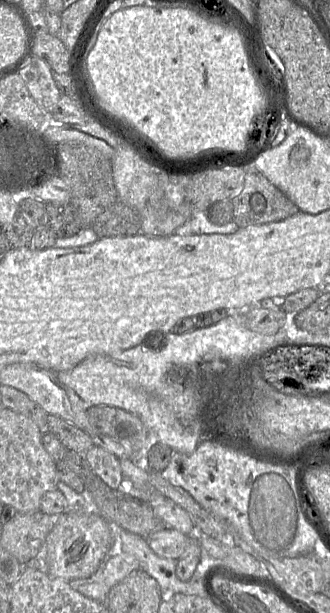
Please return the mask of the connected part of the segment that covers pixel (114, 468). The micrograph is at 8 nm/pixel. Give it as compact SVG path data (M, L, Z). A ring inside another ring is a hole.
M92 446L84 454L94 474L112 489L118 489L123 481L120 459L99 446Z

